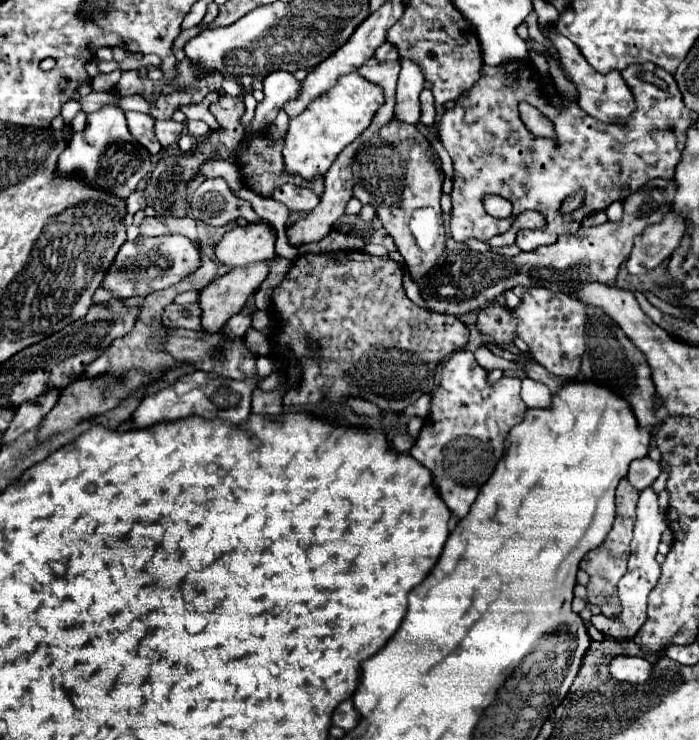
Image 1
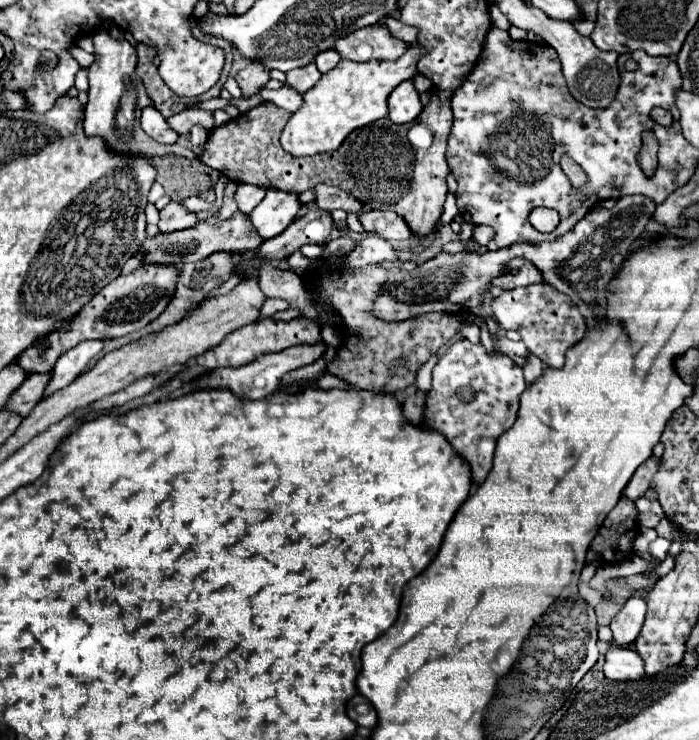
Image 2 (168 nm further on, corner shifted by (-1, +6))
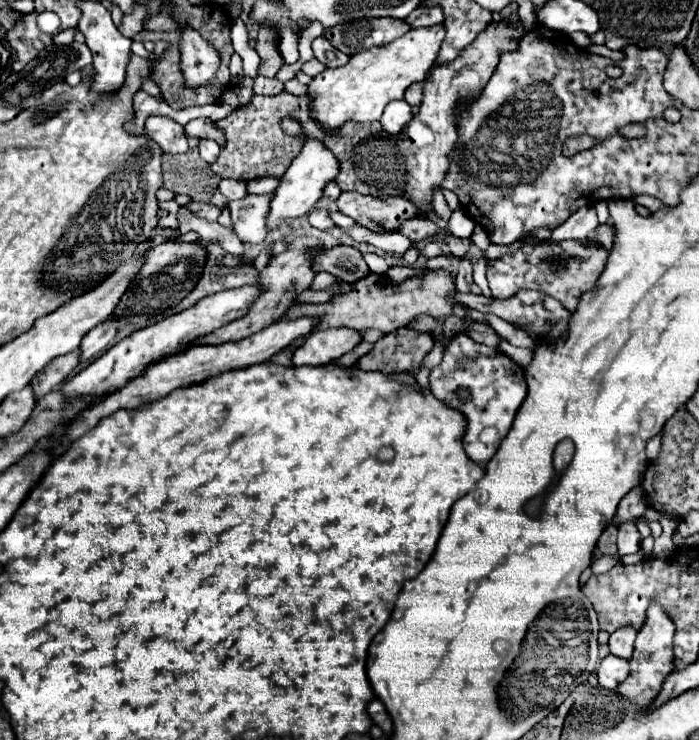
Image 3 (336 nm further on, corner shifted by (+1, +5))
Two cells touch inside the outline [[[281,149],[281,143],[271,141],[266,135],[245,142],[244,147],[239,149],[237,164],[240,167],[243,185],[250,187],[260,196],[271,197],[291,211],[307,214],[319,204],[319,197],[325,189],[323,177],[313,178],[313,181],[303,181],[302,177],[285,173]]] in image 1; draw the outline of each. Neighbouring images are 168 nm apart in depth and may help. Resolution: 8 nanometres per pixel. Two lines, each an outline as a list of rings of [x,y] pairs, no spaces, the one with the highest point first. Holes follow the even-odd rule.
[[[266,135],[244,143],[239,149],[238,167],[242,174],[243,185],[248,186],[260,196],[271,197],[275,188],[291,183],[298,187],[309,188],[321,197],[325,186],[323,177],[313,181],[303,181],[302,177],[283,171],[282,144],[271,141]]]
[[[287,183],[275,188],[271,195],[272,200],[279,202],[291,211],[302,215],[311,212],[319,204],[319,196],[309,188],[298,187]]]

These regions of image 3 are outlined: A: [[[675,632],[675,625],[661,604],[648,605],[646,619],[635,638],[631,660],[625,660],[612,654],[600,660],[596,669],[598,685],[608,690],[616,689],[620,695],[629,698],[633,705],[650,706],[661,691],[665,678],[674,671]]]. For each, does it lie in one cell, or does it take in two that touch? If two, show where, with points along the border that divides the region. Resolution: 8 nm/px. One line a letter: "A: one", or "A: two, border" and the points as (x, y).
A: two, border (630, 660), (628, 675), (616, 687), (617, 689)

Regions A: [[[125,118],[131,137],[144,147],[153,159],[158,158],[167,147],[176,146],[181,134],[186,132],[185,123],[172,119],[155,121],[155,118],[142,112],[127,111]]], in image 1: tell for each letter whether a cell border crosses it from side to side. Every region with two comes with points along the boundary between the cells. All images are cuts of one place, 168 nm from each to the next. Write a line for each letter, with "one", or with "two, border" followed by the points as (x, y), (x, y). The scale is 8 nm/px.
A: two, border (155, 121), (153, 124), (153, 134), (164, 150)

